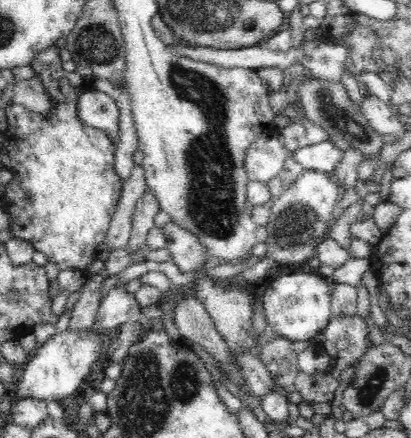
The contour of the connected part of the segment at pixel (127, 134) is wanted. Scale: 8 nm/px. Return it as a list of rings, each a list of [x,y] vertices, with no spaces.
[[[93,79],[92,87],[115,98],[120,109],[119,143],[116,144],[114,170],[117,170],[118,175],[126,179],[132,174],[132,169],[135,167],[133,157],[139,145],[134,128],[134,117],[131,113],[131,99],[128,96],[127,89],[116,88],[114,82]]]

